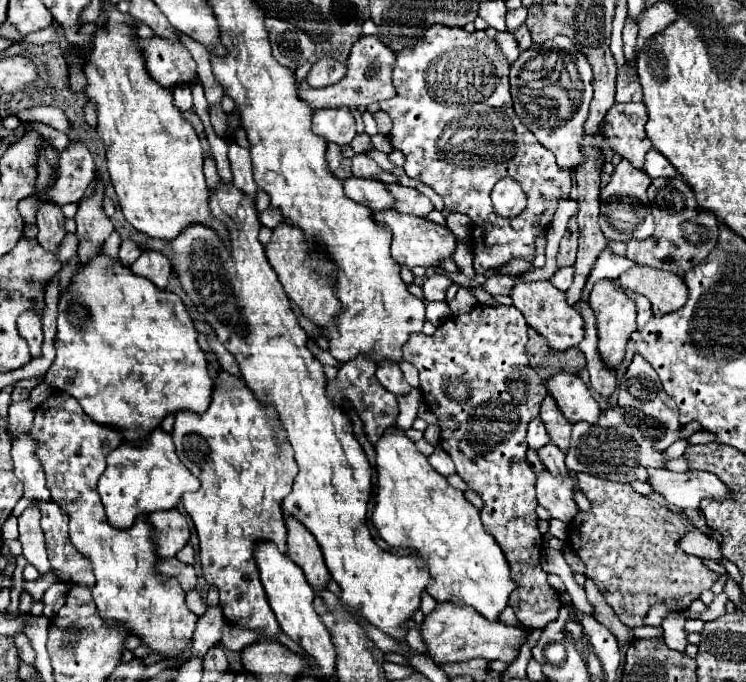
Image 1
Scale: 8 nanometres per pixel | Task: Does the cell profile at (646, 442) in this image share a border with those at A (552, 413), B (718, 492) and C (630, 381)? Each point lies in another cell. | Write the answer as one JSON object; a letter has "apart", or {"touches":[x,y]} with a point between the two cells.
{"A":{"touches":[570,439]},"B":{"touches":[653,468]},"C":{"touches":[664,433]}}

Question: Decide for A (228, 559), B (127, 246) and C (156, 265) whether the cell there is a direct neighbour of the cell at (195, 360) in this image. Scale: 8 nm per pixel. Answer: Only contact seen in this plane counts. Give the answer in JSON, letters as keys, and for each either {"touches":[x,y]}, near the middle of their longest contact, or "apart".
{"A":{"touches":[209,402]},"B":{"touches":[124,261]},"C":{"touches":[145,277]}}

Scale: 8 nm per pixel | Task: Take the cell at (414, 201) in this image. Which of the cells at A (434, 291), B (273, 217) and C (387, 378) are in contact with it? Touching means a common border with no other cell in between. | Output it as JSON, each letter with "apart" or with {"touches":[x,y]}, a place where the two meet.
{"A":"apart","B":"apart","C":"apart"}

